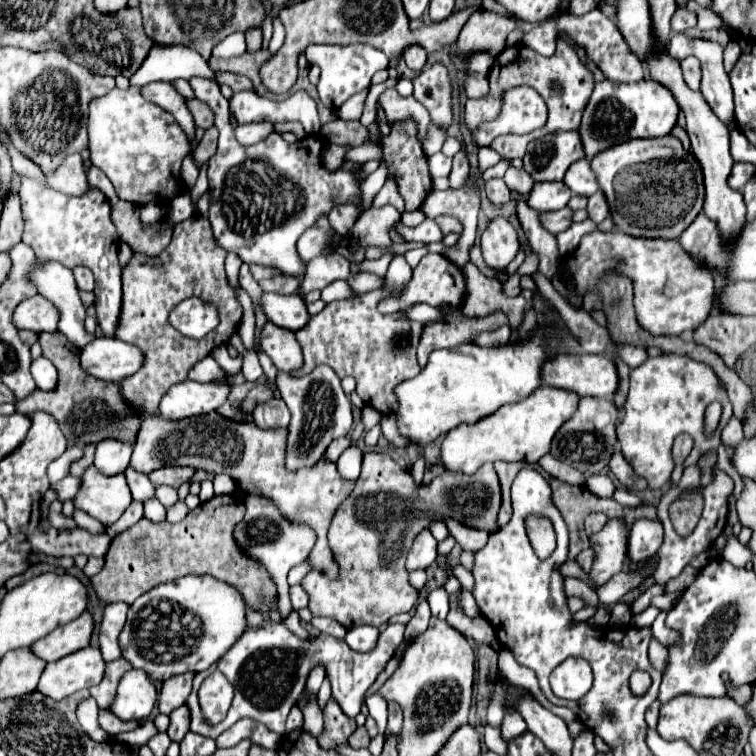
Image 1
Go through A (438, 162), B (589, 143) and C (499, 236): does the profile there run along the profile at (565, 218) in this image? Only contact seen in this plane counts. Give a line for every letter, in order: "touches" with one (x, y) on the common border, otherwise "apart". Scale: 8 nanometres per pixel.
A: apart
B: apart
C: apart

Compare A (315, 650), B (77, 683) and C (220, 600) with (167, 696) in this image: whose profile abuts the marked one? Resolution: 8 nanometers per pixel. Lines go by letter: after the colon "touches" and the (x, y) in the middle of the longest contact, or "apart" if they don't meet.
A: touches (191, 689)
B: apart
C: touches (178, 674)

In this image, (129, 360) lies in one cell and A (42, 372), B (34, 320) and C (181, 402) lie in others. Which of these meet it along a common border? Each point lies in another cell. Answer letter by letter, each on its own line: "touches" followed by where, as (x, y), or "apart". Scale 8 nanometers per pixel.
A: apart
B: apart
C: apart

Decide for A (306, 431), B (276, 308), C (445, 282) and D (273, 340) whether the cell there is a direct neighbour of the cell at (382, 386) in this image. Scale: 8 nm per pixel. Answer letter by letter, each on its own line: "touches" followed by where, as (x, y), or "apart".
A: touches (314, 368)
B: touches (306, 325)
C: touches (386, 312)
D: touches (301, 353)

